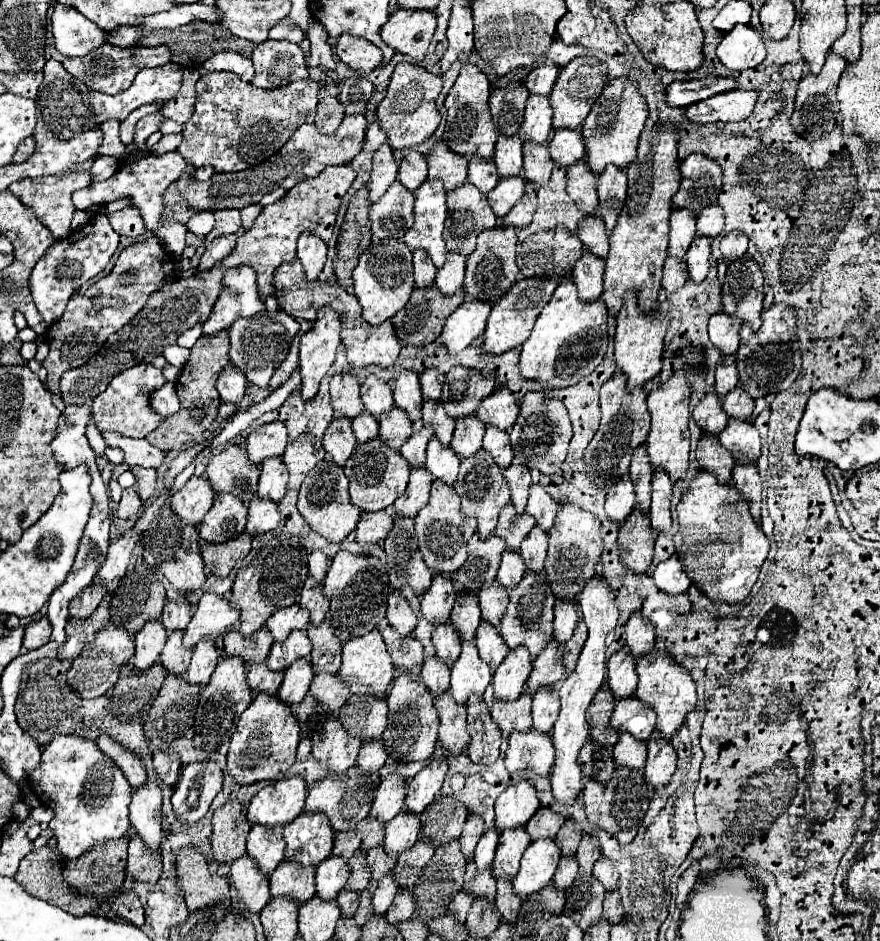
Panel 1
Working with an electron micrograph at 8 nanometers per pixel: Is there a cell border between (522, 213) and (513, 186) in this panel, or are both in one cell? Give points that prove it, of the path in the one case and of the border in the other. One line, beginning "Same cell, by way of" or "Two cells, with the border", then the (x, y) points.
Two cells, with the border (500, 219), (504, 218), (512, 210), (512, 207), (514, 207), (514, 205), (517, 205), (520, 202), (521, 196), (524, 196), (524, 189), (527, 184)

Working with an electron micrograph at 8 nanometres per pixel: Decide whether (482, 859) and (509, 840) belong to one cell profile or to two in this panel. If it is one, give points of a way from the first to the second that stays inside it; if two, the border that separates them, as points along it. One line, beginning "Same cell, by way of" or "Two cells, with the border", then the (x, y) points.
Two cells, with the border (491, 868), (495, 857), (499, 834)

